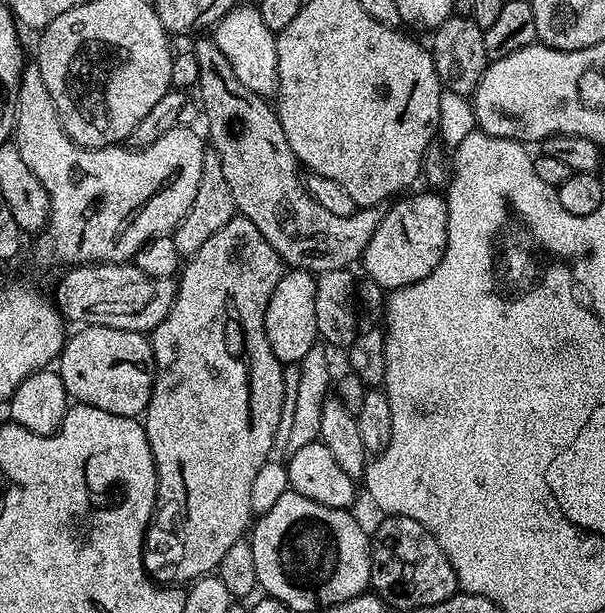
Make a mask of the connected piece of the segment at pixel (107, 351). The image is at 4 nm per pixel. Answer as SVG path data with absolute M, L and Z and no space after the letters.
M87 327L69 336L62 344L62 353L56 360L56 370L64 381L67 396L74 403L87 403L96 409L116 413L120 417L133 419L146 410L150 394L154 388L154 354L149 338L141 331L112 329L111 327Z

